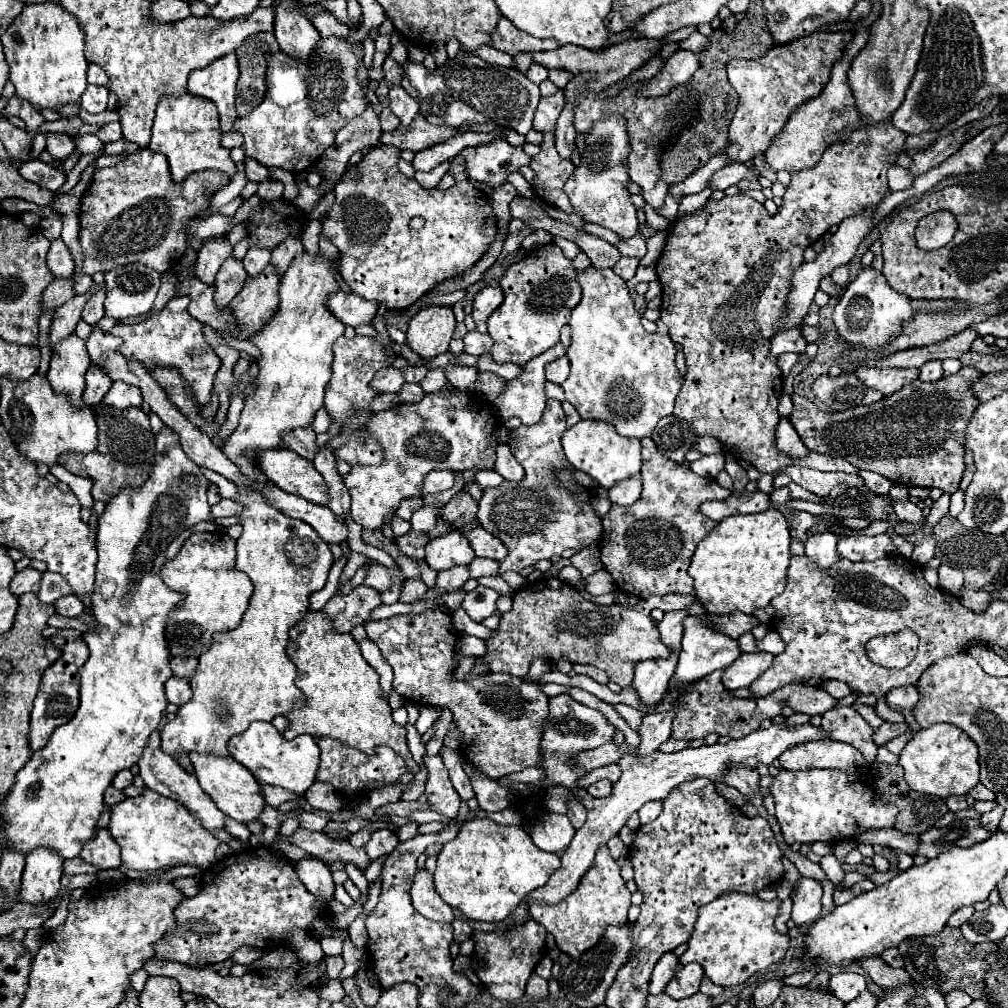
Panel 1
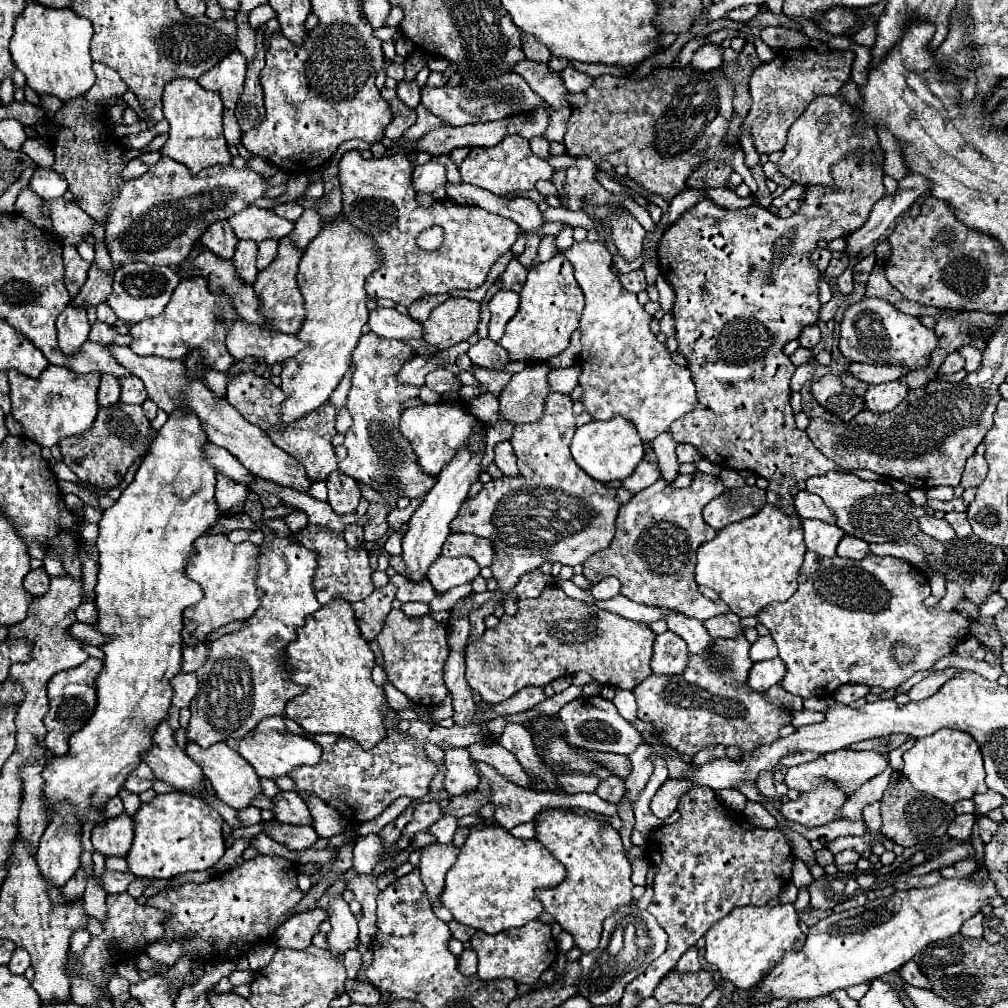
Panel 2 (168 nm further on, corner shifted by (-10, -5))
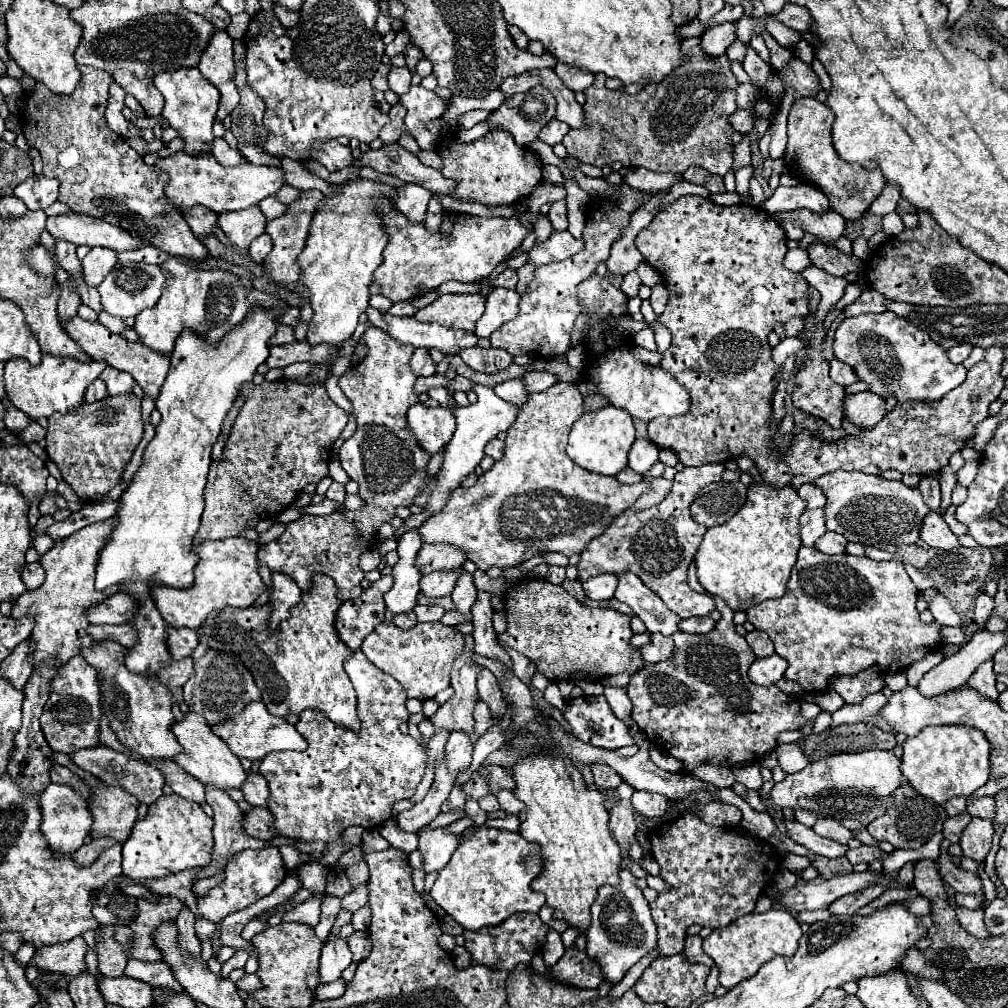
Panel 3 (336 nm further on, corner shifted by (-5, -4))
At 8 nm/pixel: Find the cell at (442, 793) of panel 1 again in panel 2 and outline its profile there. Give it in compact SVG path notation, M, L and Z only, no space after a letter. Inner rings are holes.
M464 747L448 749L444 755L444 765L446 765L444 791L448 793L448 797L458 797L476 791L480 779L474 771L474 763L468 749Z

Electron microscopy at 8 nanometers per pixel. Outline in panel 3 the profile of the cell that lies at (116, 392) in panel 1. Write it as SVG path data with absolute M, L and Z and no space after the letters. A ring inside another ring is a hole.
M107 366L101 372L101 380L105 382L105 386L107 386L107 390L109 390L111 396L123 394L123 392L131 392L131 386L135 384L135 380L133 380L131 374L121 372L121 370L115 370L111 366Z

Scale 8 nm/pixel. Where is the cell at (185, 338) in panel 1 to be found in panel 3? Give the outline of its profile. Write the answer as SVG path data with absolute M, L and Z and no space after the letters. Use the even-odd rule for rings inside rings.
M171 256L167 258L163 264L159 264L159 268L165 272L167 280L163 286L163 294L159 298L159 302L153 308L143 310L141 314L137 314L135 318L135 332L141 336L141 342L145 346L149 346L155 352L161 354L169 354L175 346L177 336L183 332L183 328L189 328L197 334L201 334L203 338L207 338L207 342L219 342L219 338L223 338L233 324L239 324L247 310L251 306L267 306L267 308L279 308L281 312L281 322L295 326L299 322L299 310L289 306L287 302L255 290L255 288L245 288L241 282L239 274L231 274L229 270L221 270L221 268L211 268L211 270L203 270L197 268L199 260L193 258L183 258L183 256Z

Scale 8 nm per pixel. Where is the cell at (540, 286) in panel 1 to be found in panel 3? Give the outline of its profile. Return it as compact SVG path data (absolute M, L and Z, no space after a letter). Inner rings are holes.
M623 182L617 186L617 194L597 196L587 204L587 208L591 210L587 210L583 250L567 260L551 262L535 270L535 280L529 284L527 294L519 302L519 316L511 322L505 322L489 336L491 346L505 348L511 356L525 354L533 359L559 356L571 348L573 322L581 314L577 284L591 278L597 266L609 258L611 244L621 238L621 230L629 224L631 214L643 206L641 194L643 194L641 190L635 190Z

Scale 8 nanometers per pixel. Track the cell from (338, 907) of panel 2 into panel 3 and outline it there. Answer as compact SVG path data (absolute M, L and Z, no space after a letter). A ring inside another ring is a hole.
M335 938L331 942L325 942L323 954L319 960L319 982L329 984L333 980L339 980L343 970L351 964L353 954L347 946L347 940Z

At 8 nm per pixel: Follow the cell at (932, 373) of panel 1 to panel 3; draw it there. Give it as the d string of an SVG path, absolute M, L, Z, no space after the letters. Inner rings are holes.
M959 344L959 346L953 346L951 350L947 350L947 356L949 356L951 362L961 364L961 362L971 354L971 350L973 350L973 346L969 346L969 344Z

